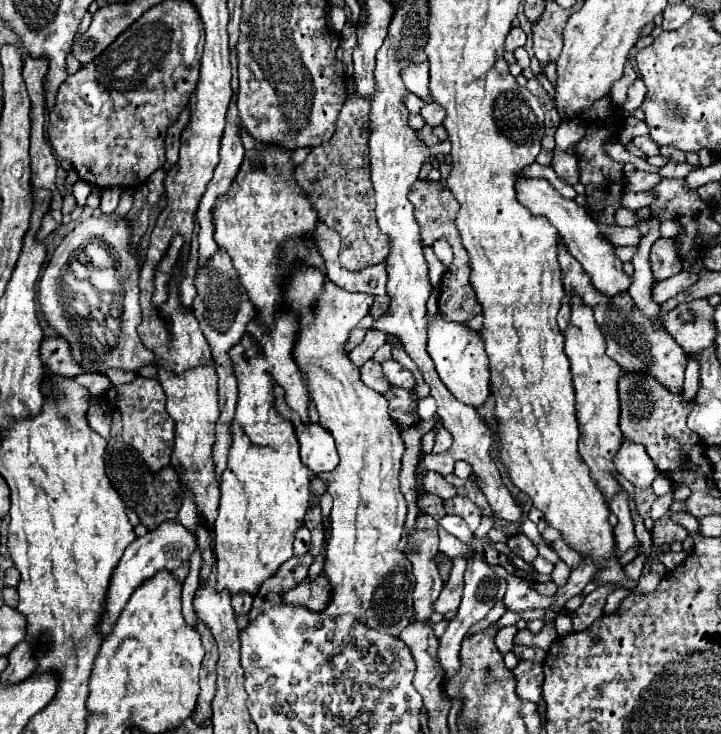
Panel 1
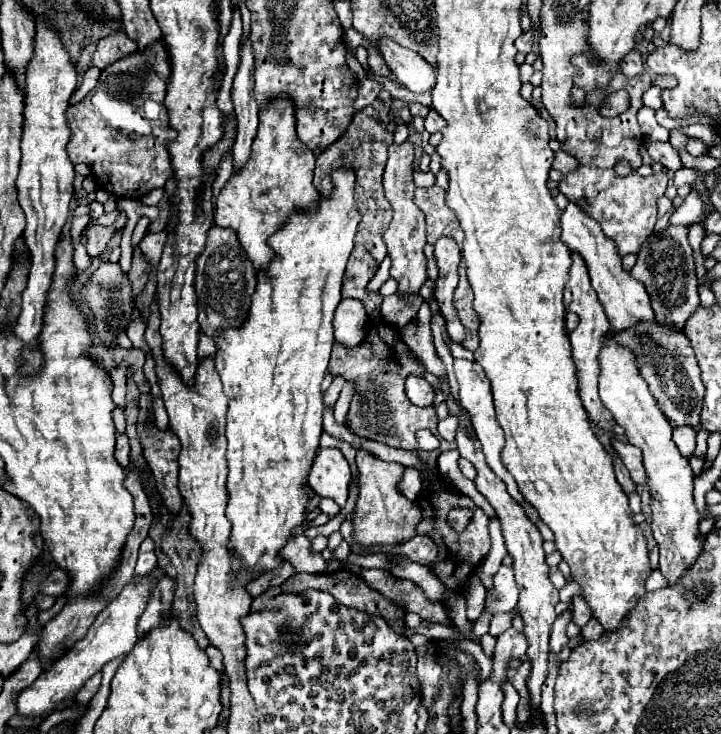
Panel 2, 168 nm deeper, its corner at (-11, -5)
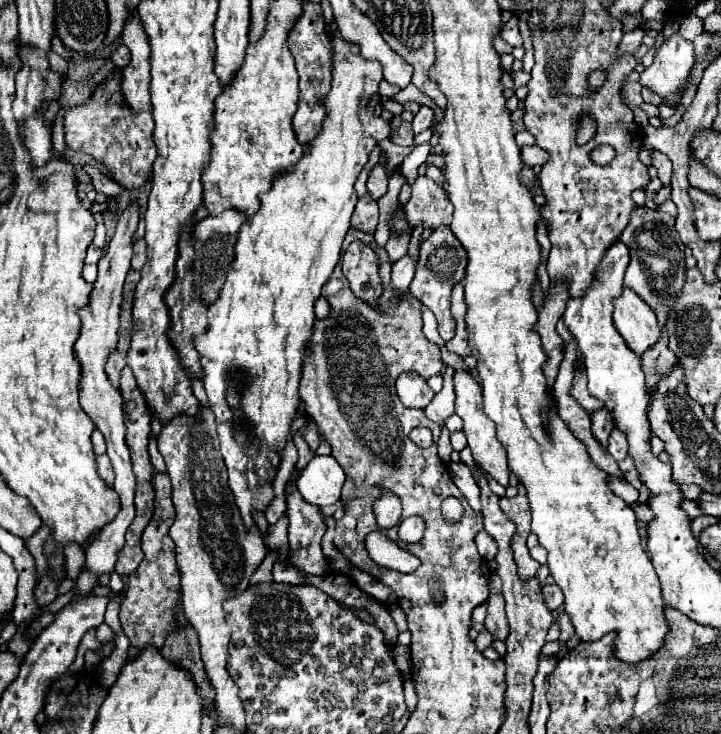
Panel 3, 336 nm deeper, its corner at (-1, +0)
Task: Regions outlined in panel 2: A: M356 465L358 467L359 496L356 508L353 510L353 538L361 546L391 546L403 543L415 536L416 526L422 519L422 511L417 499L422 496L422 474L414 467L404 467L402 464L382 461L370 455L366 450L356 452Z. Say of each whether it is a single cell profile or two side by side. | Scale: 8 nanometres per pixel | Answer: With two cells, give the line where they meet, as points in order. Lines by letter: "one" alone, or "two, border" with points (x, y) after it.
A: two, border (405, 468), (396, 488), (406, 498), (416, 502)

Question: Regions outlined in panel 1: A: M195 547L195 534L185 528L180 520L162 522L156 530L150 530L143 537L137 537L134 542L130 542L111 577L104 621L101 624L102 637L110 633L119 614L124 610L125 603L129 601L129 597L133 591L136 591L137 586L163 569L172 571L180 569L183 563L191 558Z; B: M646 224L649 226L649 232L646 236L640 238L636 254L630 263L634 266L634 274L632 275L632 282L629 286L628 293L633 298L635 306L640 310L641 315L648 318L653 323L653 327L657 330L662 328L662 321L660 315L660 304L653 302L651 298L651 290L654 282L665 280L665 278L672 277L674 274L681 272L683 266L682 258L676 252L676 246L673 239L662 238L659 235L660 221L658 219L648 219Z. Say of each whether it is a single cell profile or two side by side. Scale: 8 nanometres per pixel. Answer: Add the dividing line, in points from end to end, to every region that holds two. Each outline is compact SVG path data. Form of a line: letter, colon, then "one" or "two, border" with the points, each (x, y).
A: one
B: two, border (659, 236), (651, 244), (649, 250), (649, 261), (655, 281)

